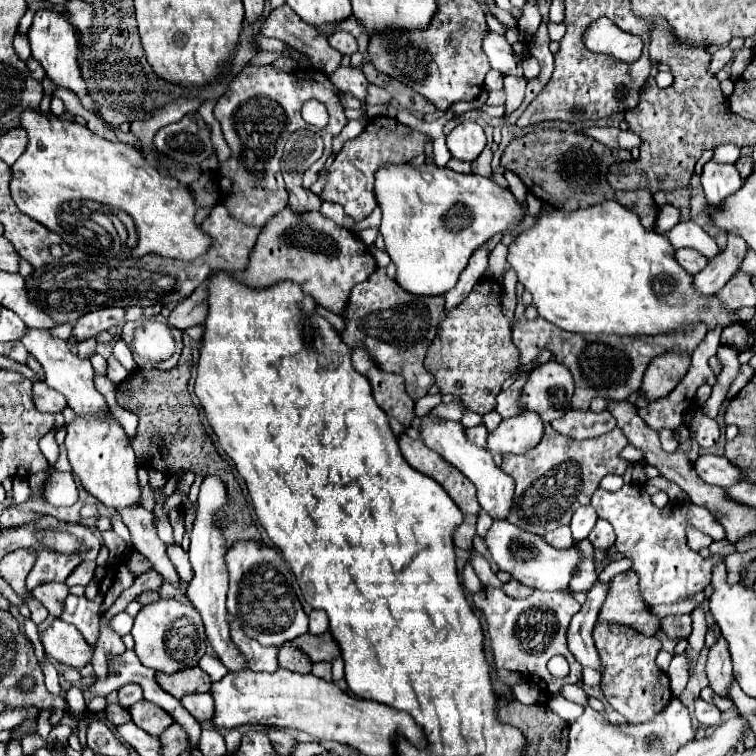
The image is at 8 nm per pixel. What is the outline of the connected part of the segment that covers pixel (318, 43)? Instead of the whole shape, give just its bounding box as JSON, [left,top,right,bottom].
[261,5,343,75]

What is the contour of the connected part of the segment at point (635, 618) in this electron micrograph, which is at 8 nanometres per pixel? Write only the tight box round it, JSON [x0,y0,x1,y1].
[599,571,659,635]

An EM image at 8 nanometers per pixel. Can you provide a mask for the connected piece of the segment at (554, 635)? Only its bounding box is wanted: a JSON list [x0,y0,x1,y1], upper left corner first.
[473,587,581,693]

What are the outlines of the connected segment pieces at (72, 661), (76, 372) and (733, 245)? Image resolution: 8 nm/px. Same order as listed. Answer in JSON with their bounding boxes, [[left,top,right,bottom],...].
[[39,619,93,669],[21,329,109,415],[693,233,747,295]]

